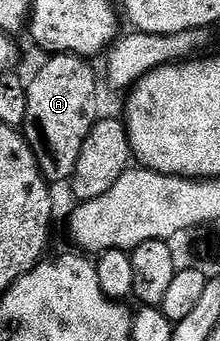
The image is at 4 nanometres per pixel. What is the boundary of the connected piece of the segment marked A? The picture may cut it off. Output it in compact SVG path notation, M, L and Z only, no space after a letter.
M51 54L47 63L29 80L28 117L24 134L40 165L42 175L51 185L69 184L74 178L76 161L88 133L100 118L98 112L98 79L85 58L70 54Z

